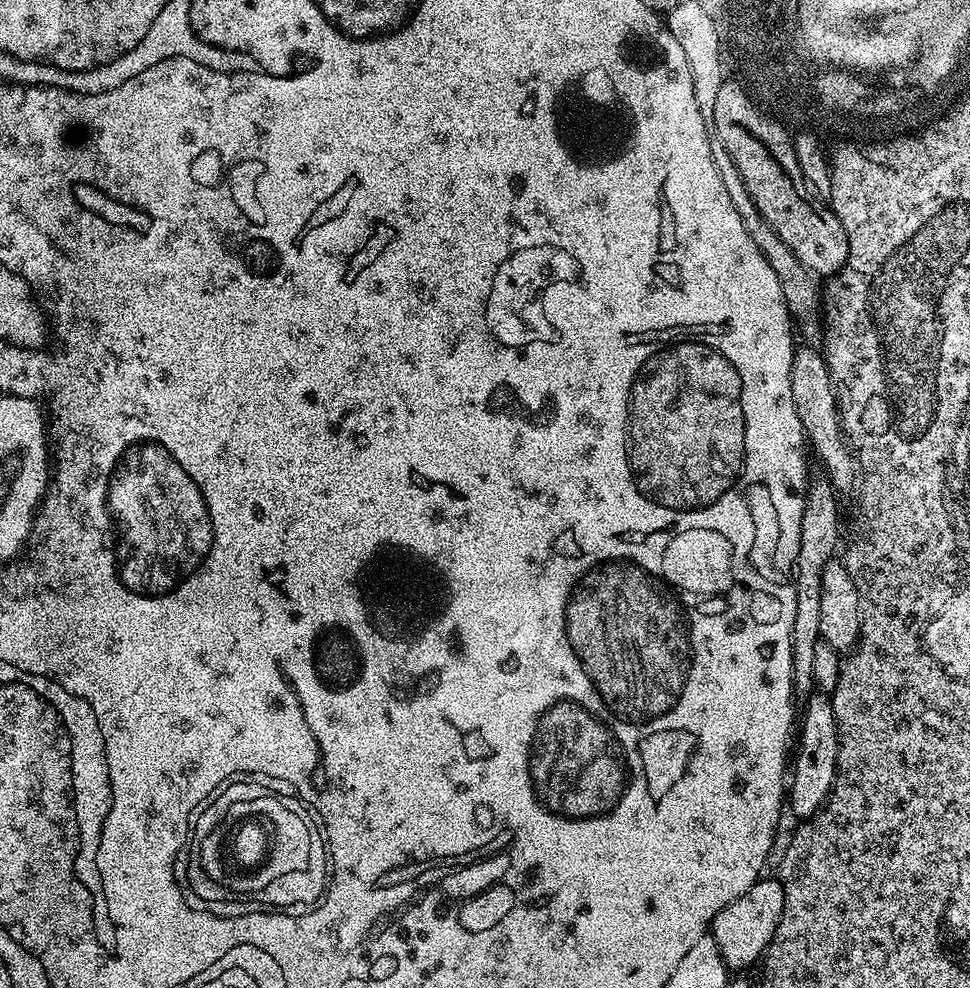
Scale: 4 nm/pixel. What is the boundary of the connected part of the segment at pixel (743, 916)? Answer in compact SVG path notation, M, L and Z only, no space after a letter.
M761 878L757 880L742 898L734 898L730 906L726 906L712 919L710 935L718 942L718 948L729 970L748 968L759 961L768 951L770 942L778 930L778 922L784 909L784 887L779 879Z

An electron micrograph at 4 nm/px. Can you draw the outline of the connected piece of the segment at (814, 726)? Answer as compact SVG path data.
M813 691L803 701L804 717L798 720L798 740L800 745L794 748L794 763L790 768L790 787L786 792L786 804L799 818L811 818L823 809L832 783L836 777L836 759L838 758L838 726L834 718L832 701L823 692Z

